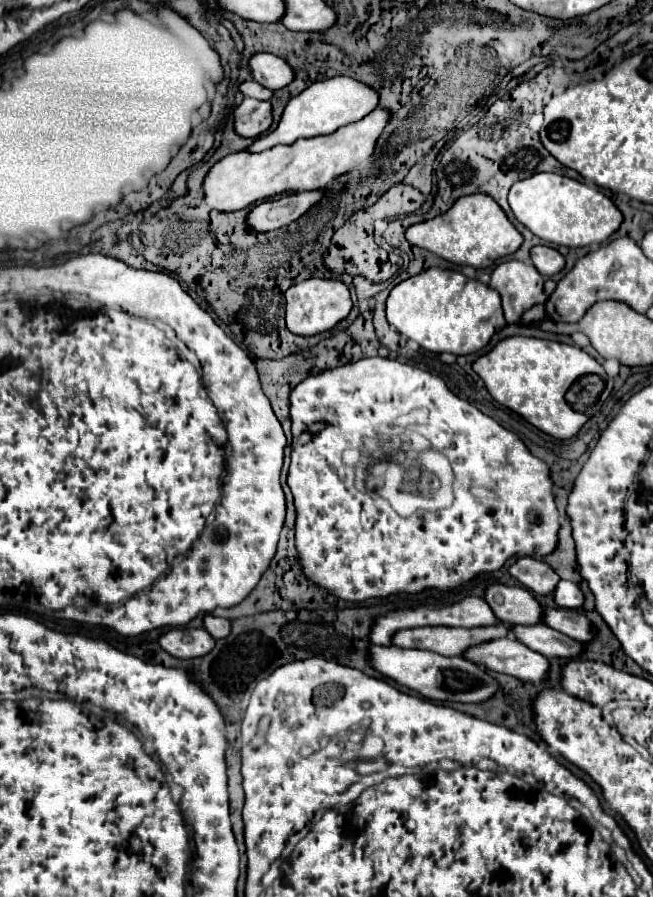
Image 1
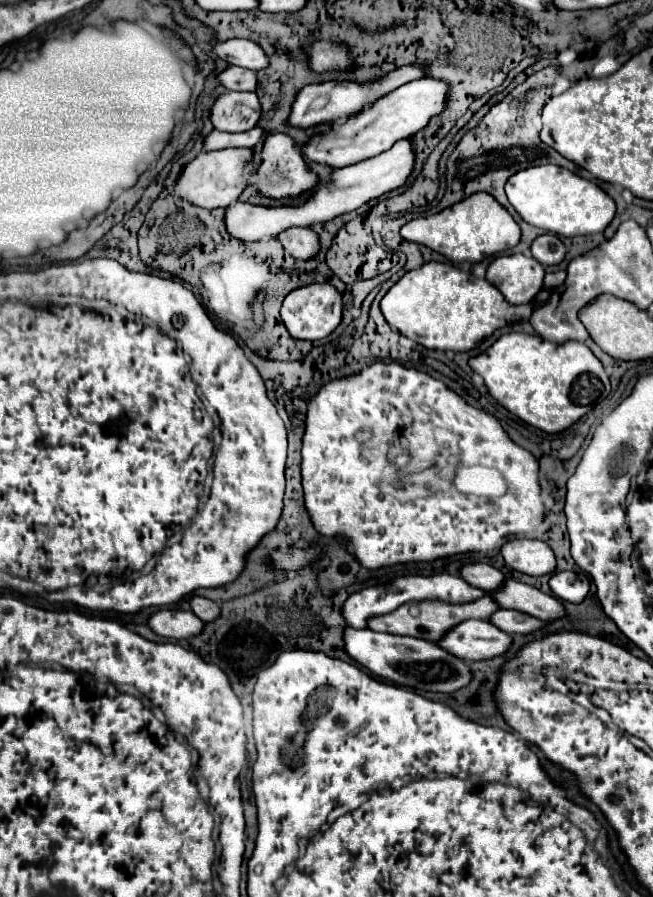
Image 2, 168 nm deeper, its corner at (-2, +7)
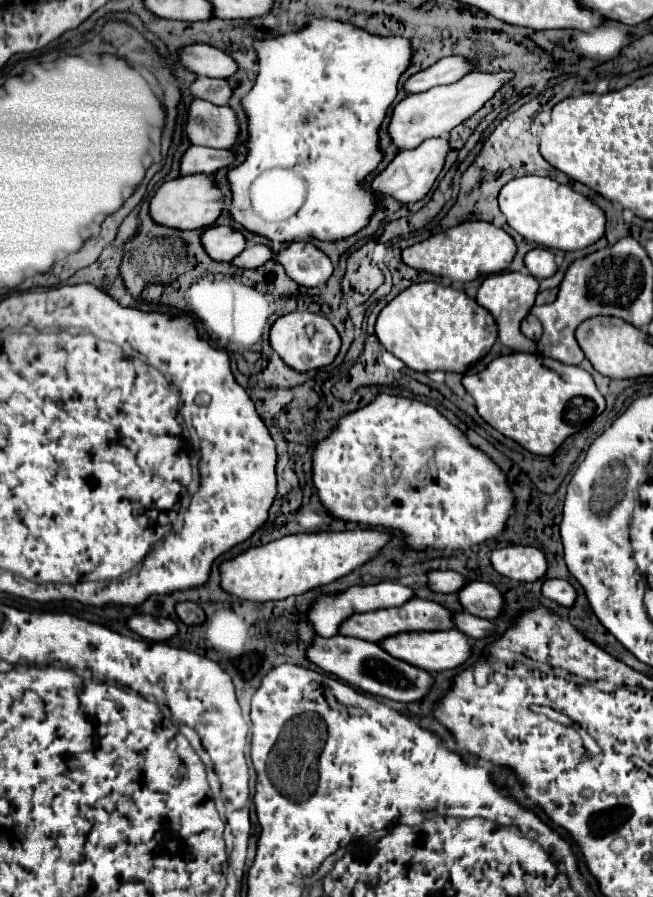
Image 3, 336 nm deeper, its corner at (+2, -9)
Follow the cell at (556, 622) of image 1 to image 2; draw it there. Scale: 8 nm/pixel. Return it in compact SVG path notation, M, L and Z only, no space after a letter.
M507 580L501 592L493 592L493 598L499 602L501 608L513 608L545 622L553 622L567 616L565 606L557 598L547 596L537 588L517 580Z

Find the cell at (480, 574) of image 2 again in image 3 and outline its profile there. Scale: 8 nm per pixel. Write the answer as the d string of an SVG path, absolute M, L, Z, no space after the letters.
M431 570L427 574L427 586L433 592L449 594L449 592L459 592L465 586L465 578L459 572L453 570Z

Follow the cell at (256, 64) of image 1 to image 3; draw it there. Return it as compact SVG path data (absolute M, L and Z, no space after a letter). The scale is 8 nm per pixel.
M189 44L183 46L177 54L179 64L197 76L229 78L237 70L237 64L229 54L219 48L211 48L209 44Z

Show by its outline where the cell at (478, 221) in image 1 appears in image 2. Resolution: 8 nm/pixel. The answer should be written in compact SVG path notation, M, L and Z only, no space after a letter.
M477 192L477 196L469 196L469 200L461 200L461 204L453 204L437 214L415 218L401 228L401 236L409 242L425 244L427 248L443 254L454 265L467 260L477 264L485 258L491 258L507 248L517 246L521 238L521 230L513 216L493 200L493 196L485 196L485 192Z

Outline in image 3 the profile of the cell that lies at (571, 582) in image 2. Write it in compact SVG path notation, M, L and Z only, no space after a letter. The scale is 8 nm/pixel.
M561 578L543 580L543 594L545 594L545 598L549 598L561 606L573 606L575 596L577 596L575 588L567 580L561 580Z

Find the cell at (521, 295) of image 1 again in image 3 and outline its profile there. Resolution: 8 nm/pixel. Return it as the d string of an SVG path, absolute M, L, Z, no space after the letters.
M503 272L503 274L493 274L487 276L477 292L477 304L483 306L487 312L491 312L491 316L495 318L497 324L497 332L499 332L499 342L507 348L511 348L513 352L527 352L527 354L537 354L537 342L529 340L527 336L521 334L519 326L523 322L523 318L529 314L531 306L535 304L535 296L539 290L539 282L531 276L531 274L523 274L523 272Z

